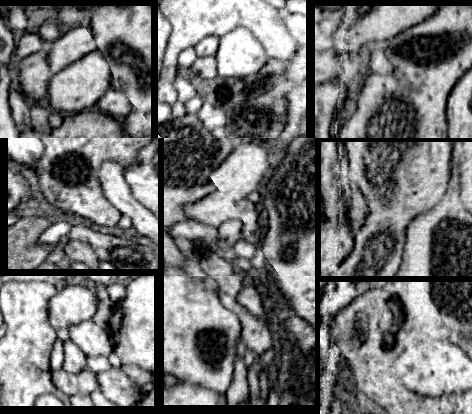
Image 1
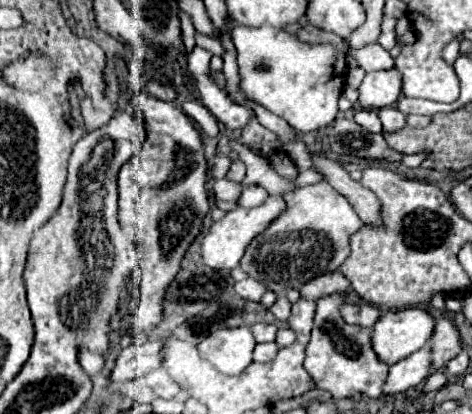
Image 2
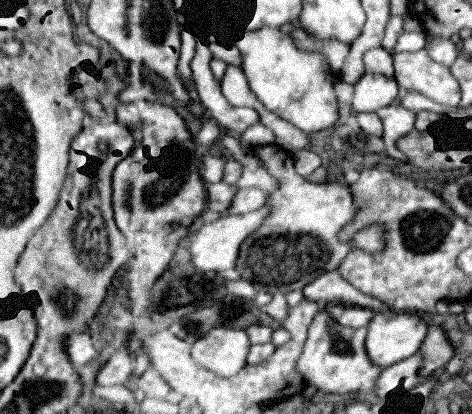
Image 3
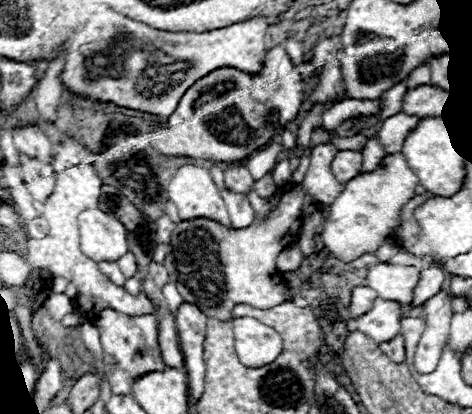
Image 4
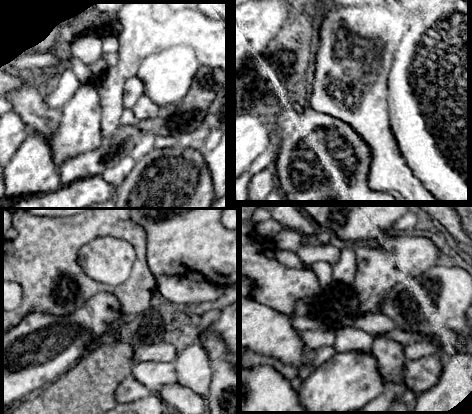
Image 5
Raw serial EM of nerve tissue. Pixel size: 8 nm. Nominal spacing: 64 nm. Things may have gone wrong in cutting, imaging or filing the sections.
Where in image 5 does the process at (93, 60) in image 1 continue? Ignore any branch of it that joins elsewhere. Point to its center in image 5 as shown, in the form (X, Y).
(30, 170)

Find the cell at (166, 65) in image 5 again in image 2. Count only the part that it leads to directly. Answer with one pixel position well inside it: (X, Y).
(230, 350)

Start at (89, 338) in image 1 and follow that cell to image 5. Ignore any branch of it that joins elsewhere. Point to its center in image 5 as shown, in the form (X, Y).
(186, 402)

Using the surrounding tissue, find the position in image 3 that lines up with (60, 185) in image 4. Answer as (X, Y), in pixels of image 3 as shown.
(150, 366)

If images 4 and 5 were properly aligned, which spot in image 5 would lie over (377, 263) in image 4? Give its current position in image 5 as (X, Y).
(205, 358)

